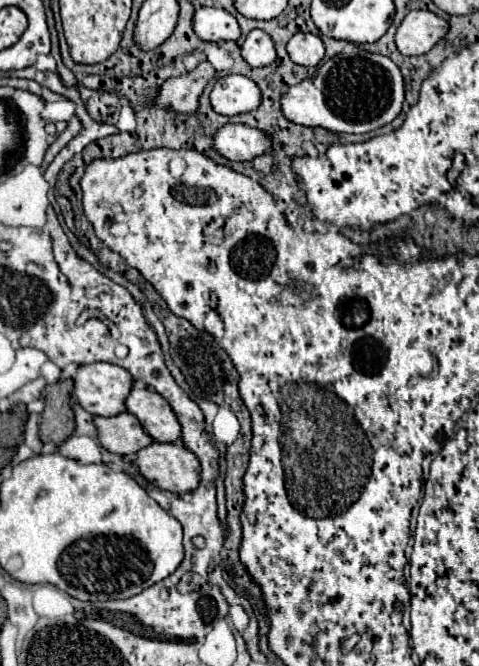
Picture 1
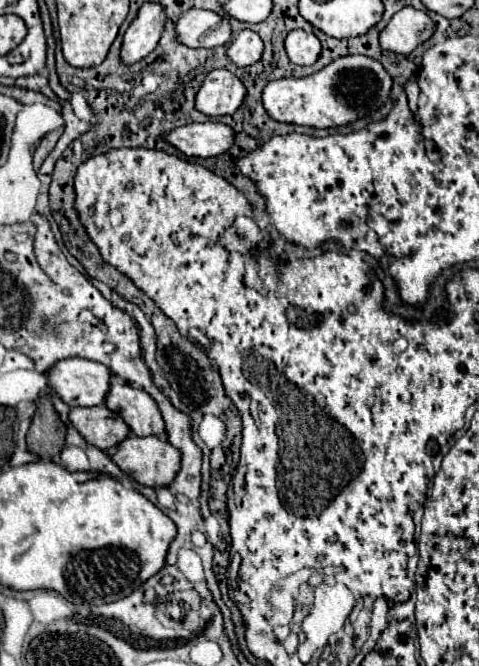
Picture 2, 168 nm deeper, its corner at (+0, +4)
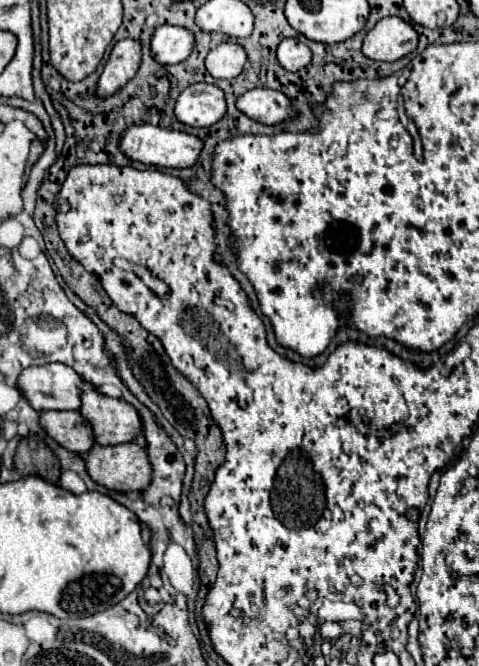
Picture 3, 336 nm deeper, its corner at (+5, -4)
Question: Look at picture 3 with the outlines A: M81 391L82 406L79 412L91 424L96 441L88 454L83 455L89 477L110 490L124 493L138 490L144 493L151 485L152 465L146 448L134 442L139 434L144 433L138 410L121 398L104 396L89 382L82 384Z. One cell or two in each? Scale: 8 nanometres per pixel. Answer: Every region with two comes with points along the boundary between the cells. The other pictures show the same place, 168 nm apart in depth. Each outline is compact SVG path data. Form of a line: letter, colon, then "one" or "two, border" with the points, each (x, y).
A: two, border (133, 441), (105, 445), (95, 443)

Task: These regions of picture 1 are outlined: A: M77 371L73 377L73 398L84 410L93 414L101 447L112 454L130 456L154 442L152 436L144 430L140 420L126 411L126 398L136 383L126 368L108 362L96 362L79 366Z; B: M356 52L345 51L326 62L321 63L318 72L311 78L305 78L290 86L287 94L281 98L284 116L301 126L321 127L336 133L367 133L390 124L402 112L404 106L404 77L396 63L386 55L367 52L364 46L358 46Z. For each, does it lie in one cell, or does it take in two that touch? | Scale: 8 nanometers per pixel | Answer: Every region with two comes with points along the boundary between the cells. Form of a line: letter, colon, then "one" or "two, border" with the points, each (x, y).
A: two, border (126, 412), (110, 416), (94, 416)
B: one

